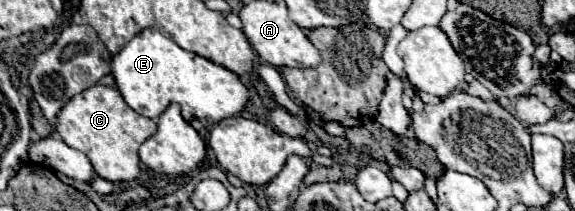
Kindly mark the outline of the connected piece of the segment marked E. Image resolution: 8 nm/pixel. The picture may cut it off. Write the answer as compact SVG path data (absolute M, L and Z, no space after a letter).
M145 28L131 42L123 46L111 60L111 74L125 102L151 120L157 120L165 108L177 102L185 114L185 120L193 118L203 124L217 124L225 118L237 116L249 102L249 90L241 78L221 64L215 64L195 52L179 48L169 36L155 28Z

